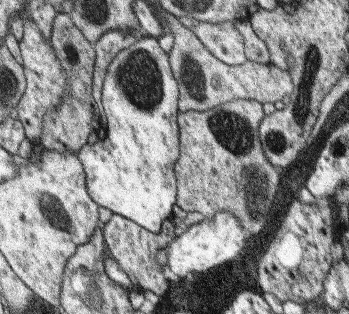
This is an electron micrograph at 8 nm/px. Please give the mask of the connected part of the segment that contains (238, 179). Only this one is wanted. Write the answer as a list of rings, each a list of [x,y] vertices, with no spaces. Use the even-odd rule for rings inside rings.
[[[229,100],[208,110],[187,110],[177,114],[180,127],[180,156],[173,166],[177,178],[177,206],[186,213],[199,212],[206,219],[216,213],[231,212],[238,221],[256,220],[256,208],[248,208],[242,188],[242,170],[260,168],[268,180],[268,196],[260,200],[260,210],[268,210],[278,188],[278,172],[268,164],[258,142],[258,122],[262,106],[256,100]]]

